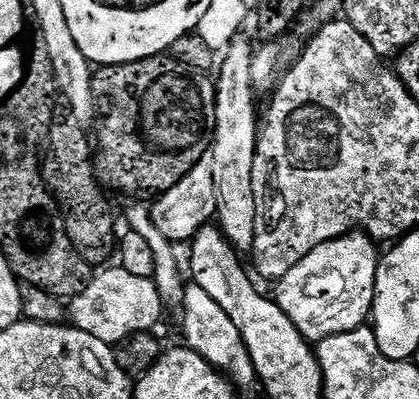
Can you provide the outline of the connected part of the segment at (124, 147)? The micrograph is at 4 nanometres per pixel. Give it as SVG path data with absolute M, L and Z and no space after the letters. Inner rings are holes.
M171 56L144 58L118 66L102 66L93 76L96 165L106 183L125 194L156 196L175 188L201 158L210 153L215 124L217 87L208 73L192 70Z

